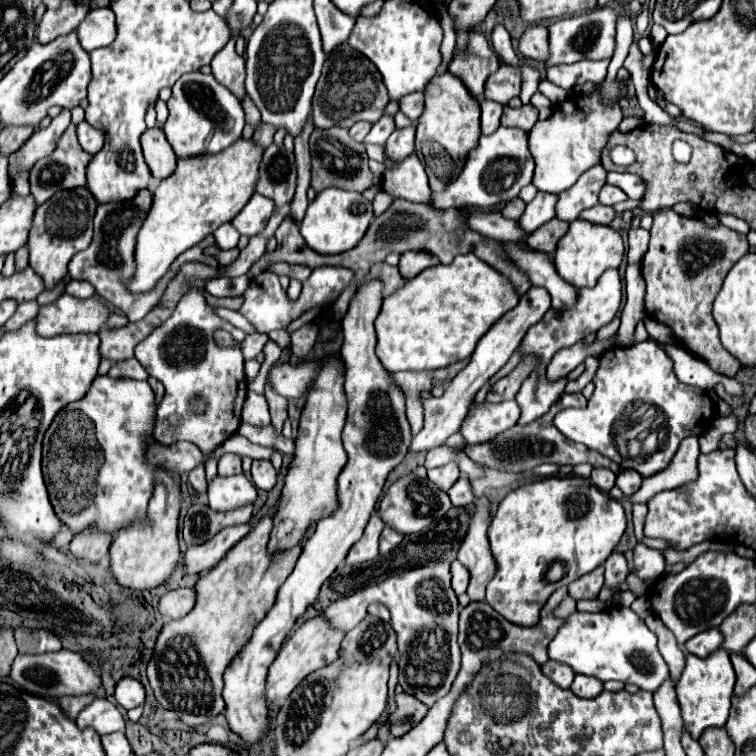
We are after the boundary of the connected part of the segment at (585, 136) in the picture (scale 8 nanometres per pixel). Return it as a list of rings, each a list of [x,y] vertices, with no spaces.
[[[598,91],[592,95],[572,95],[554,113],[538,121],[528,133],[530,153],[534,157],[536,169],[532,185],[544,193],[562,193],[570,189],[578,177],[600,161],[600,151],[608,141],[608,135],[620,125],[622,111],[620,107],[604,107],[600,103]]]

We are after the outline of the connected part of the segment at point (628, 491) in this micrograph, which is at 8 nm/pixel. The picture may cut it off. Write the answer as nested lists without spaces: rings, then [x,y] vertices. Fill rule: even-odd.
[[[622,469],[618,473],[618,477],[616,477],[616,487],[620,487],[626,497],[632,495],[632,493],[636,493],[640,489],[640,483],[642,483],[640,473],[636,473],[632,469]]]

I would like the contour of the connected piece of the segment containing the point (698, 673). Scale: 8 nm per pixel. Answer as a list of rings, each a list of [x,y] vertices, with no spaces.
[[[716,649],[708,657],[696,657],[692,653],[686,655],[686,667],[684,673],[676,685],[676,697],[680,703],[684,727],[690,731],[694,739],[702,735],[708,727],[724,727],[730,711],[730,697],[734,693],[736,675],[732,671],[732,663],[728,657],[728,651]]]

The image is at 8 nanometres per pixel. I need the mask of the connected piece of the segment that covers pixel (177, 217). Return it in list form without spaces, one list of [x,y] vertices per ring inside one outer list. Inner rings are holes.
[[[240,139],[236,147],[228,147],[228,151],[220,151],[220,155],[206,155],[204,159],[178,159],[176,171],[170,177],[162,179],[158,187],[152,191],[152,207],[136,237],[136,255],[134,255],[136,271],[132,279],[124,281],[130,293],[152,291],[180,253],[198,245],[200,239],[212,235],[222,223],[228,223],[238,215],[238,211],[248,203],[250,195],[254,193],[254,183],[258,179],[258,165],[260,165],[262,153],[264,151],[256,147],[252,141]]]

